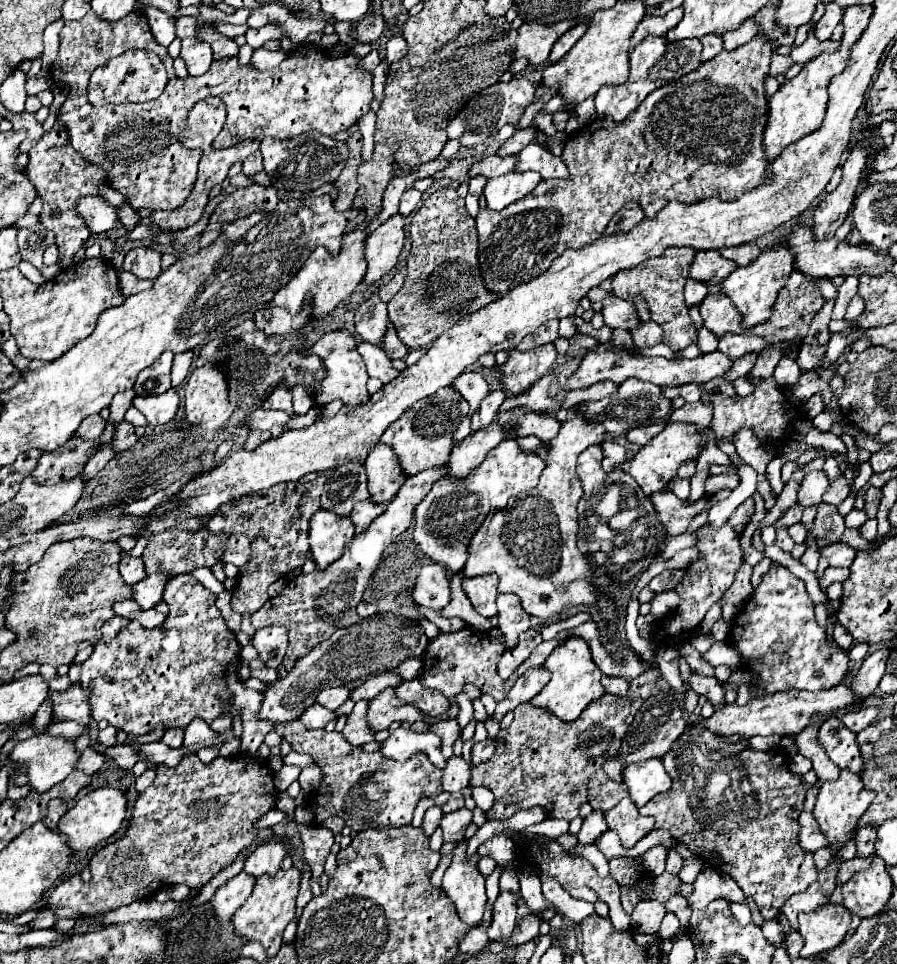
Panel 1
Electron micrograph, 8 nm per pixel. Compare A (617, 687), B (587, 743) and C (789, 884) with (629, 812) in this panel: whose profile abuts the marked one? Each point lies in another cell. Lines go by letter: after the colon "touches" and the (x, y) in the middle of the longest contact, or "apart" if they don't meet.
A: apart
B: apart
C: touches (648, 815)

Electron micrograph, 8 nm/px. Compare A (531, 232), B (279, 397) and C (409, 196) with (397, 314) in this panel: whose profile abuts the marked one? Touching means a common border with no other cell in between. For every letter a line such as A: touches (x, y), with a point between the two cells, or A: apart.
A: touches (479, 264)
B: apart
C: touches (417, 208)

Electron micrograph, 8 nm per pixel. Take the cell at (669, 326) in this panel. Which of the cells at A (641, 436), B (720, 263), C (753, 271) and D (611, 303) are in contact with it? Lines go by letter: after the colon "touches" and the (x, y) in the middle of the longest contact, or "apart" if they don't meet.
A: apart
B: touches (690, 263)
C: apart
D: touches (622, 299)

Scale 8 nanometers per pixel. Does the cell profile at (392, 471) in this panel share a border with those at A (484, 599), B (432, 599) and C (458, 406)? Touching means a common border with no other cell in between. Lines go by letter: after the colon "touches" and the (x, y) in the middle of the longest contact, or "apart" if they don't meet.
A: apart
B: apart
C: touches (395, 457)

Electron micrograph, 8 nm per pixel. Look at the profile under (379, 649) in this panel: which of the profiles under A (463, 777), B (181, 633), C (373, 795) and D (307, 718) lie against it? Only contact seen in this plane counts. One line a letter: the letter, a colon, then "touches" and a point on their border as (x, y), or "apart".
A: apart
B: touches (260, 709)
C: touches (290, 721)
D: touches (306, 707)

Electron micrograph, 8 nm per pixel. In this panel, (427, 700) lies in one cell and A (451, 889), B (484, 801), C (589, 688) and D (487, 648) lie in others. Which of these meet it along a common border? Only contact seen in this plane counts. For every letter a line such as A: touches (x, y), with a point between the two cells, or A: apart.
A: apart
B: apart
C: apart
D: touches (434, 688)

